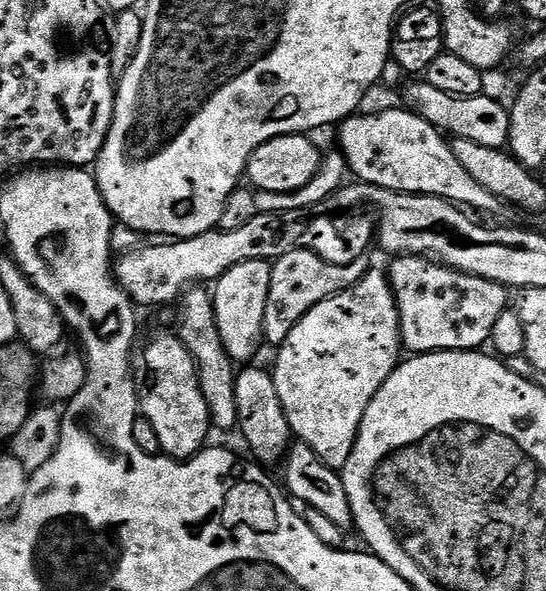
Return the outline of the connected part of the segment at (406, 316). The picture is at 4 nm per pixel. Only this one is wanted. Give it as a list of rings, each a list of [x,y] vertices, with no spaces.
[[[398,255],[391,261],[388,276],[398,303],[402,344],[411,354],[481,350],[490,340],[496,319],[511,304],[507,286],[449,269],[429,257]]]

